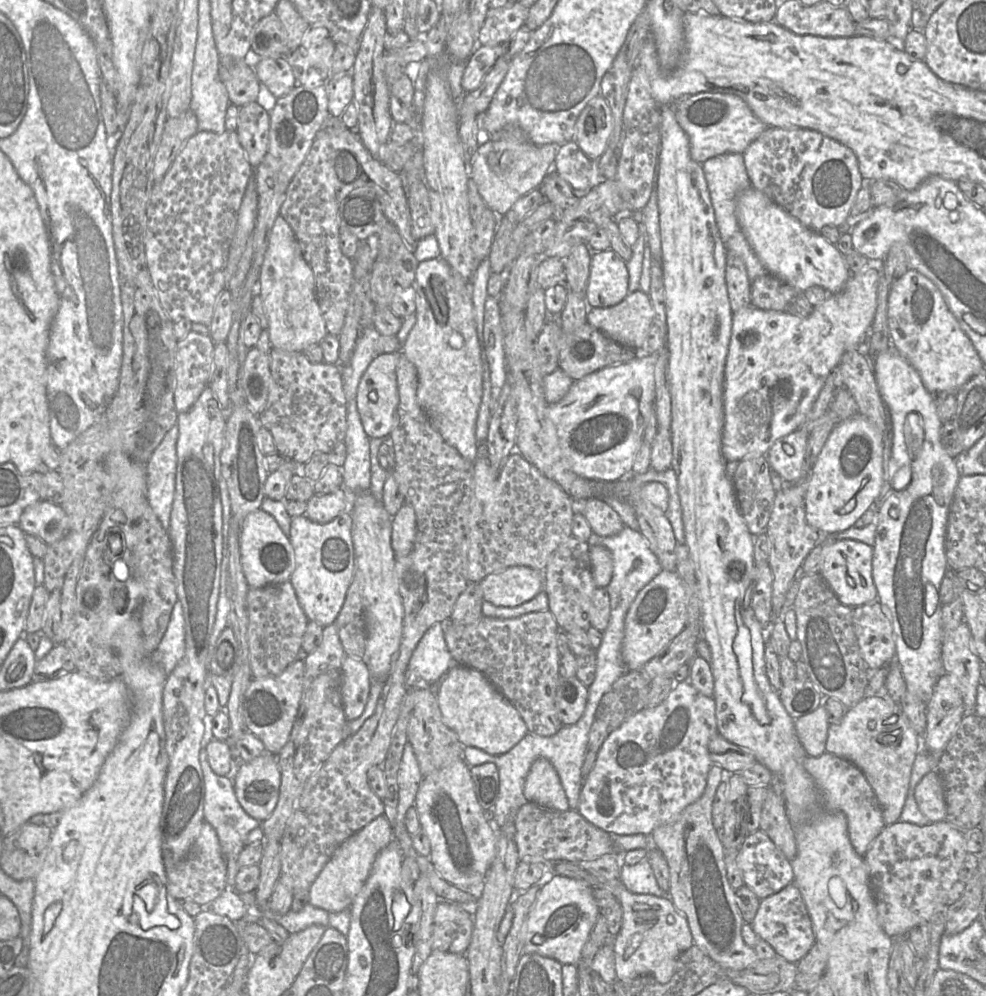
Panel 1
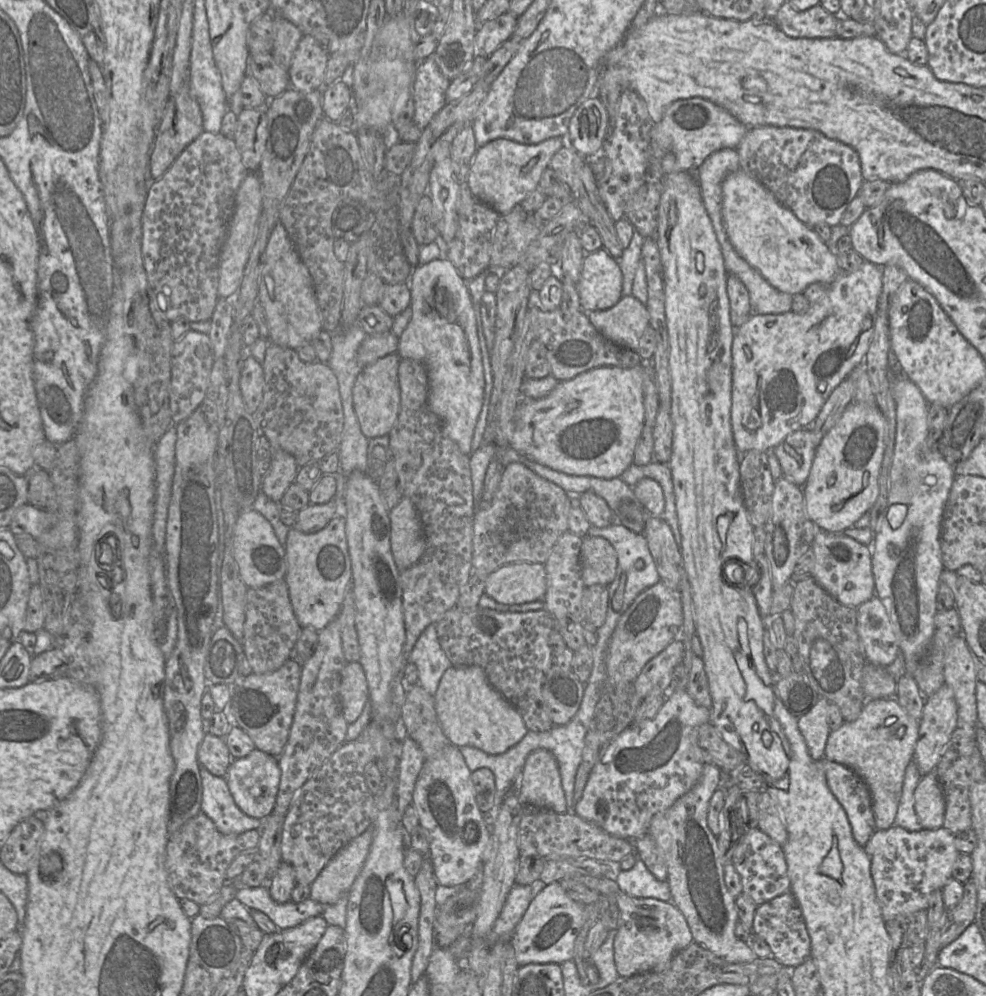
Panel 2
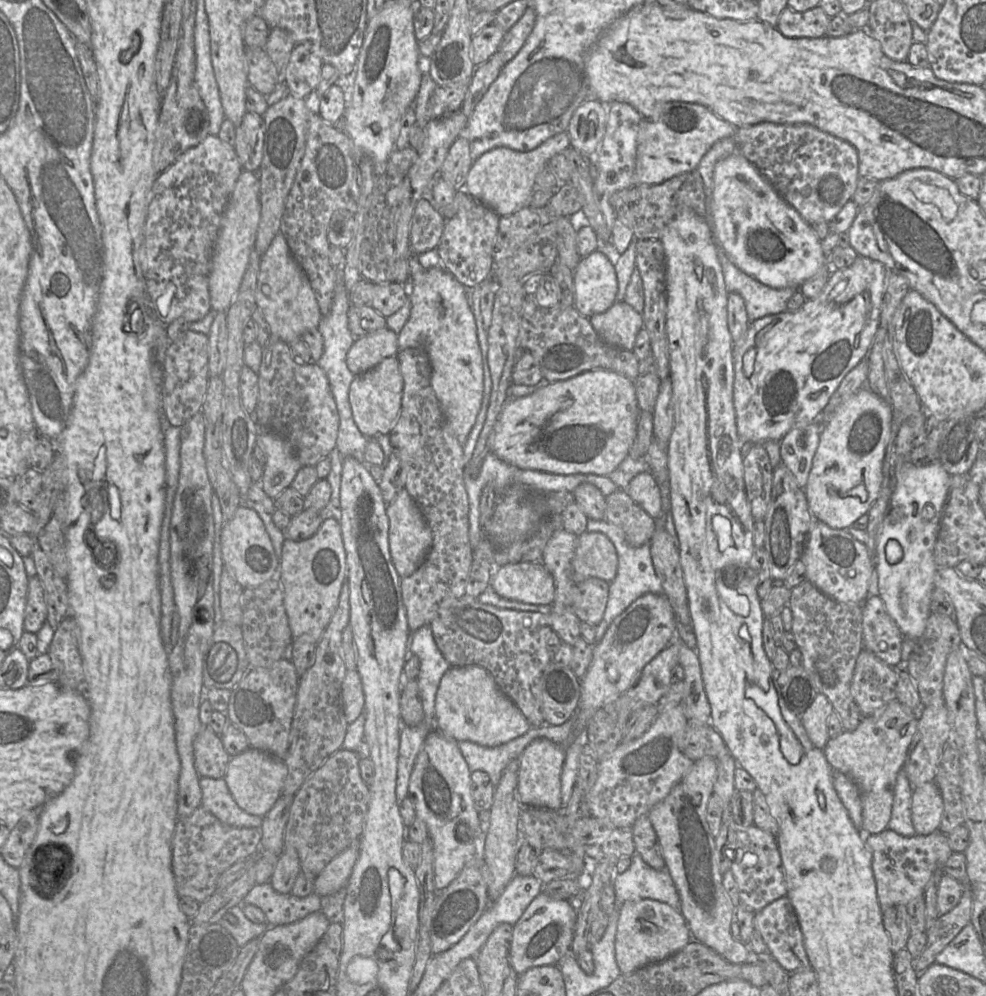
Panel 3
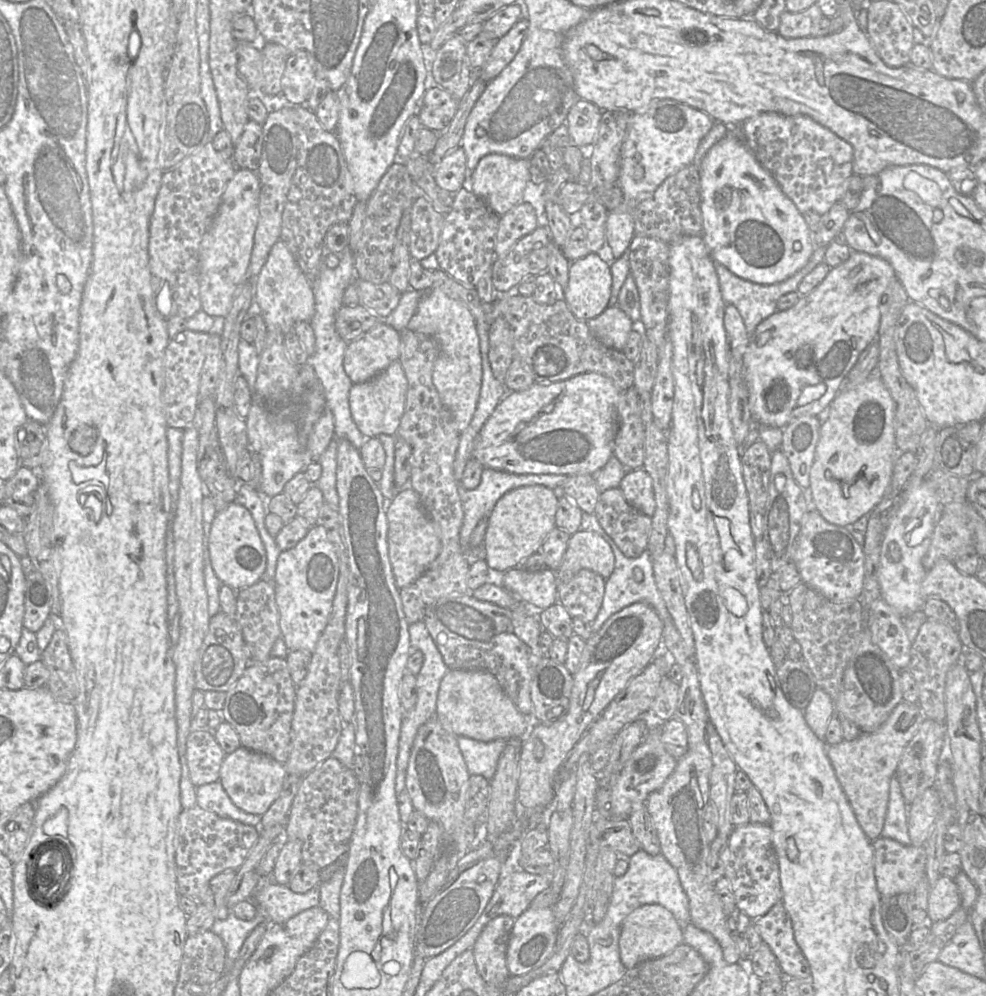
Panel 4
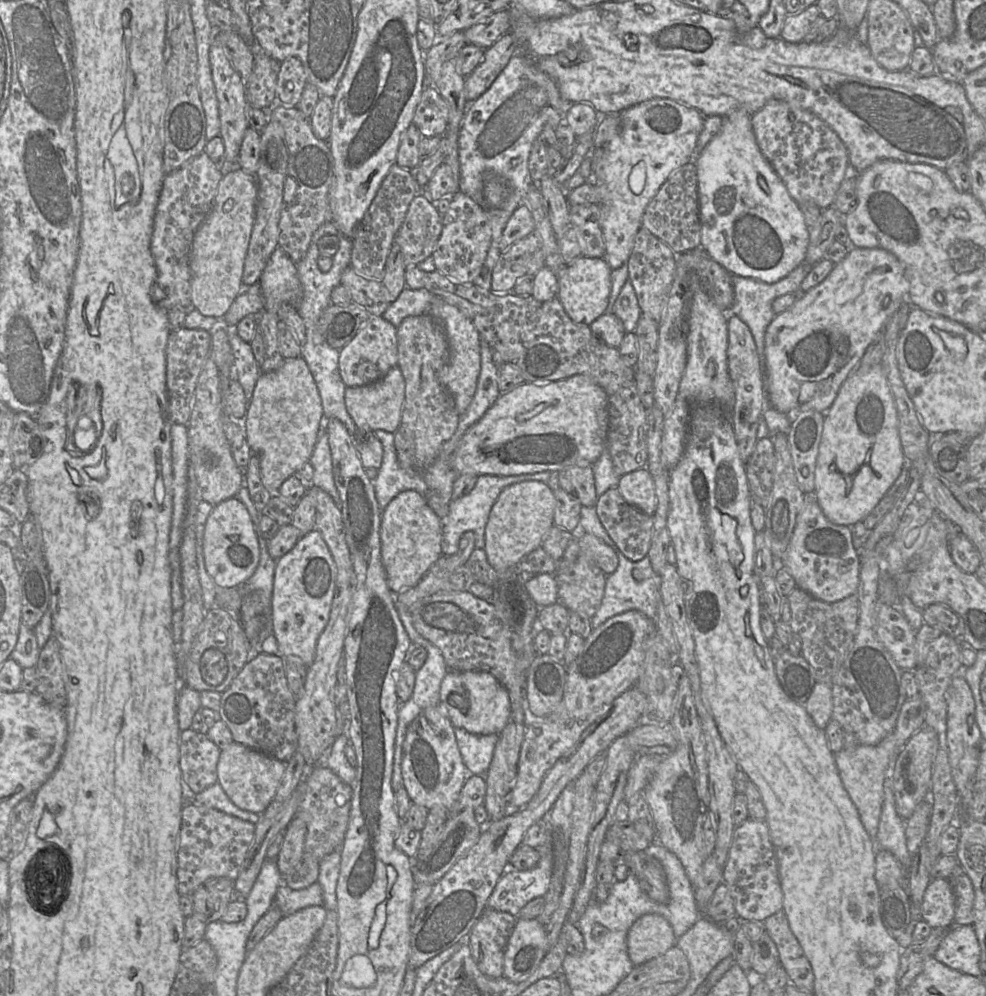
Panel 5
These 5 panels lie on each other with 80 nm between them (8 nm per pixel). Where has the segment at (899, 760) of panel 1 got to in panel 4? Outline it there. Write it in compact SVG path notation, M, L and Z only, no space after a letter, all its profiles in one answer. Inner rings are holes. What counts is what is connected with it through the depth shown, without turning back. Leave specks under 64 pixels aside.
M900 702L887 720L870 733L860 733L851 741L827 746L827 756L853 809L856 819L870 841L881 837L887 814L889 788L901 755L925 716L918 703Z

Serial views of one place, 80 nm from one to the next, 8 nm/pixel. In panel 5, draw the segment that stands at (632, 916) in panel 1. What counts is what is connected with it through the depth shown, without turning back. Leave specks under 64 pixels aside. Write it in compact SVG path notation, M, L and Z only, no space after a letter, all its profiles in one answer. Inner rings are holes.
M659 914L638 918L627 934L627 949L631 962L637 966L664 954L675 946L676 936L670 923Z

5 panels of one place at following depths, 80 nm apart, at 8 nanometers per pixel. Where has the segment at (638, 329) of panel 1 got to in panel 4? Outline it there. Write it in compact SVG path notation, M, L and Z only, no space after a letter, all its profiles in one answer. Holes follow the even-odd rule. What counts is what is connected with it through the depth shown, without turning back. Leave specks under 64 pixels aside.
M617 305L607 307L598 316L587 321L594 336L605 346L621 350L636 324Z

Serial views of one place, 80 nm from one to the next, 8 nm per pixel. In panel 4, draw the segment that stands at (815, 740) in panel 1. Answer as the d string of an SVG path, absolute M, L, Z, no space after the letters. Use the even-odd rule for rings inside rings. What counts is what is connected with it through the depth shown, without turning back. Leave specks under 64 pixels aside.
M818 687L803 712L811 730L819 739L824 740L829 720L835 715L834 704L829 694Z

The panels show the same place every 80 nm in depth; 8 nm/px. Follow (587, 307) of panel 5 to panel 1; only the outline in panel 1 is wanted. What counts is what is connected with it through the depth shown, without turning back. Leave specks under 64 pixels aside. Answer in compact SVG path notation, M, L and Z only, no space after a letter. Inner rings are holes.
M612 249L592 252L583 297L589 308L616 305L628 294L628 271Z

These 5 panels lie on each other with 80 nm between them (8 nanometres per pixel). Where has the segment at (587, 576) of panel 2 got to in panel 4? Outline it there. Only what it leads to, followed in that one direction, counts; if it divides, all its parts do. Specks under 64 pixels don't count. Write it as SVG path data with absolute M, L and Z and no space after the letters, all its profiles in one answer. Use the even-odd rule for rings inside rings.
M579 530L571 535L555 573L559 581L567 581L581 569L588 569L607 579L614 568L615 556L610 545L595 532Z

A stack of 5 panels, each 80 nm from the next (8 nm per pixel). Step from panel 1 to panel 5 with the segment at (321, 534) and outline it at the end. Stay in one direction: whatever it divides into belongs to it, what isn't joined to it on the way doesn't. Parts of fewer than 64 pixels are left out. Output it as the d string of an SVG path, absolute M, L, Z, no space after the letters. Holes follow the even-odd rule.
M312 529L295 546L276 561L271 599L271 632L281 657L298 656L308 667L315 658L317 640L326 627L336 586L337 568L320 532Z

